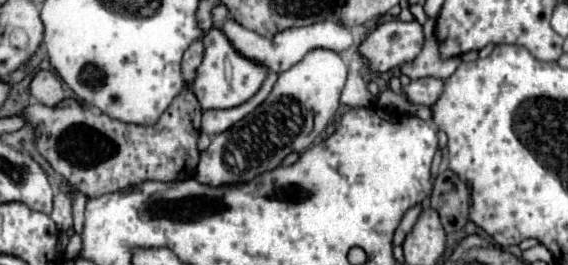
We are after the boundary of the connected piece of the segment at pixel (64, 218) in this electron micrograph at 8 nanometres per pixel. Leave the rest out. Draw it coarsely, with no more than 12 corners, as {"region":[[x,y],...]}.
{"region":[[57,192],[51,218],[59,230],[73,224],[71,200]]}

